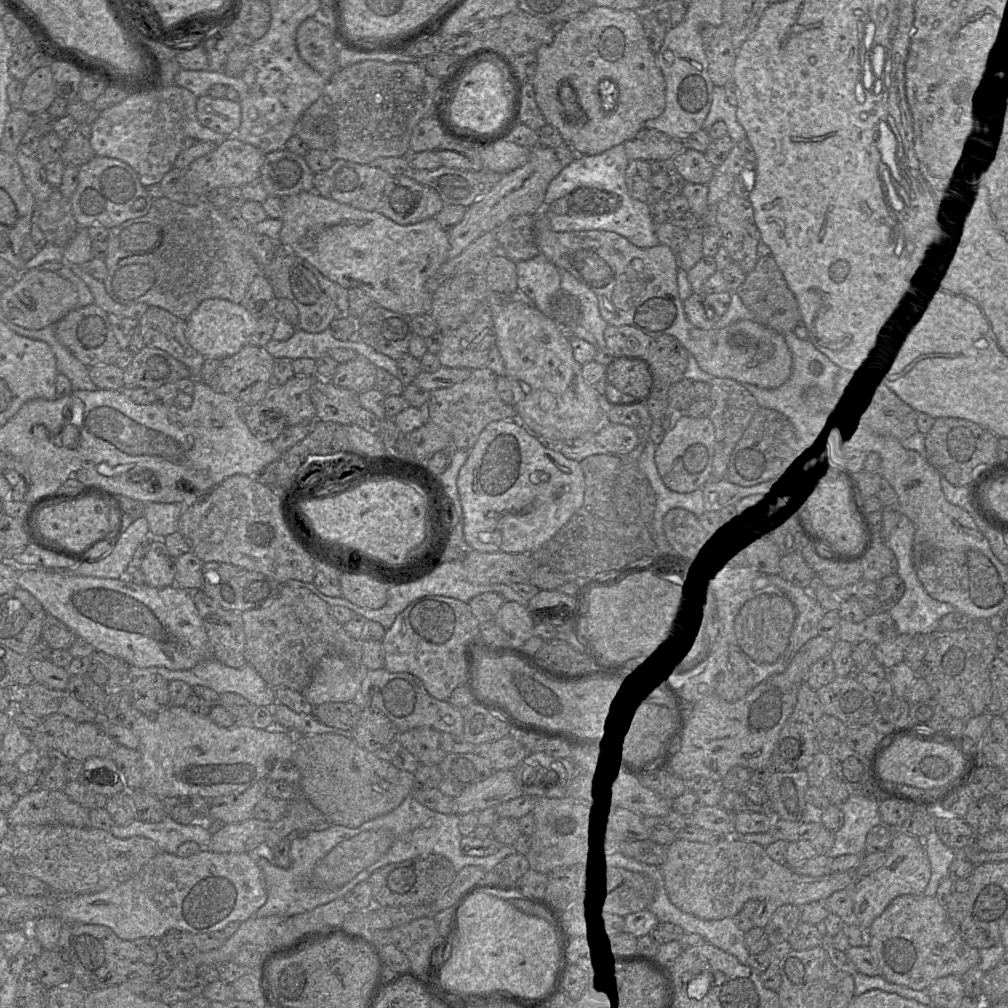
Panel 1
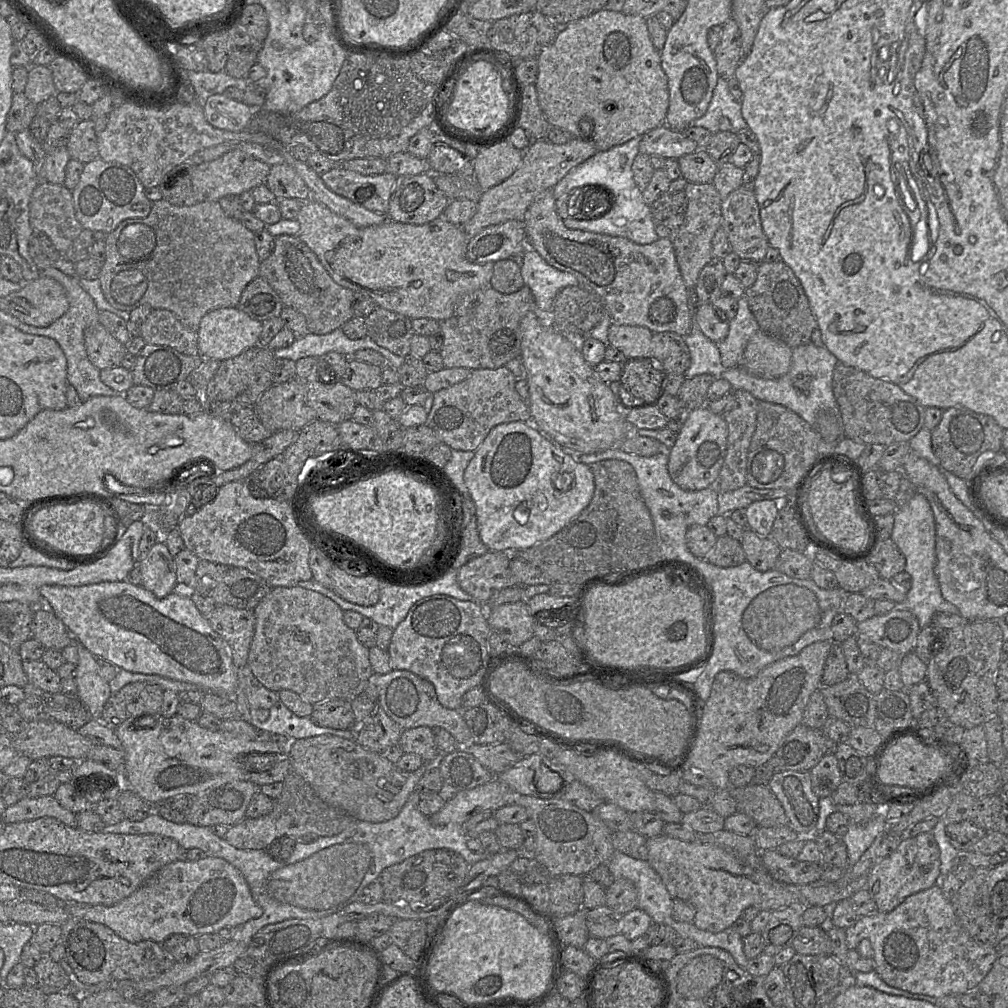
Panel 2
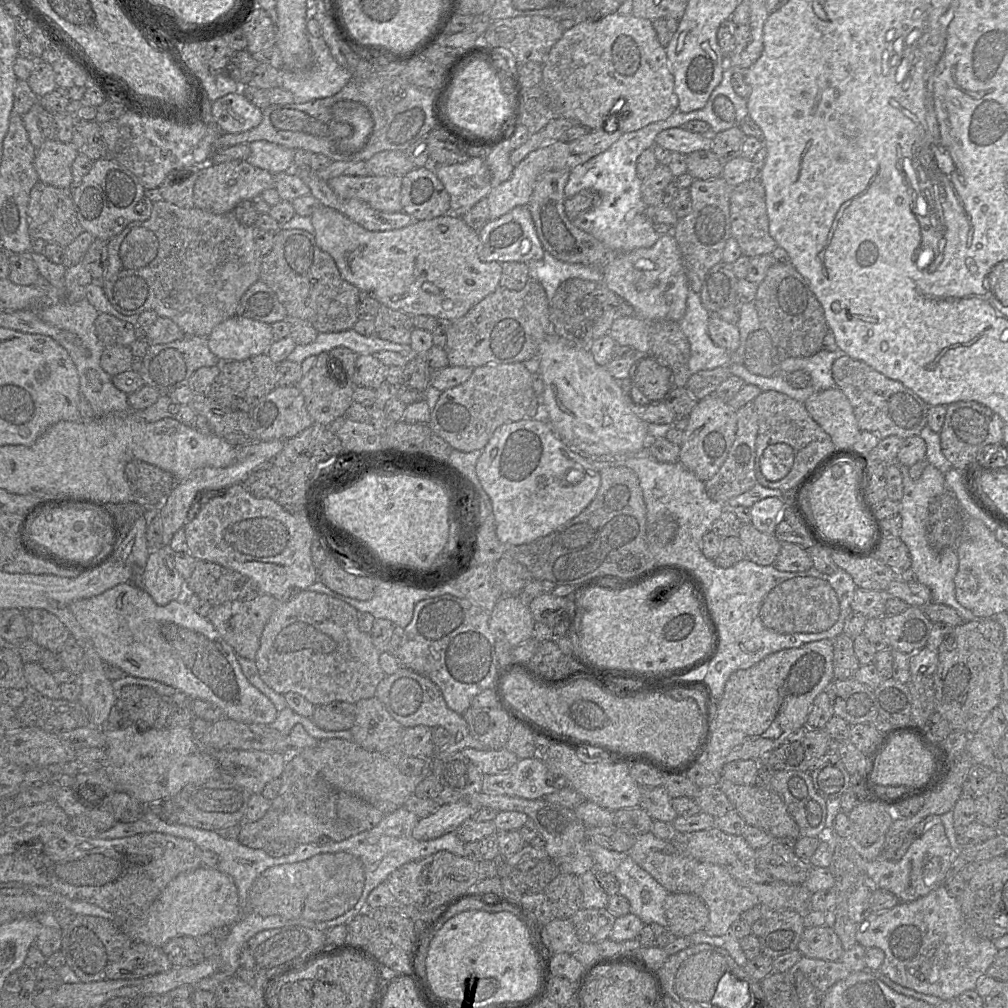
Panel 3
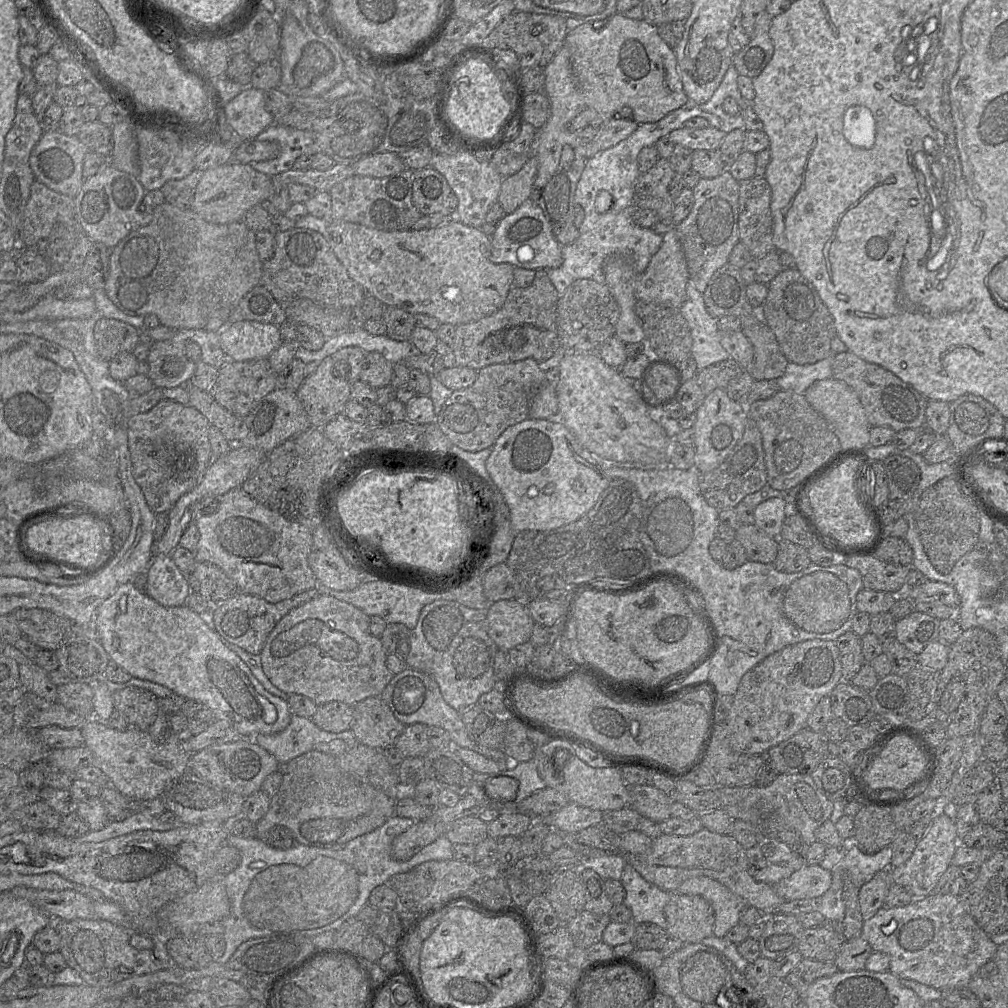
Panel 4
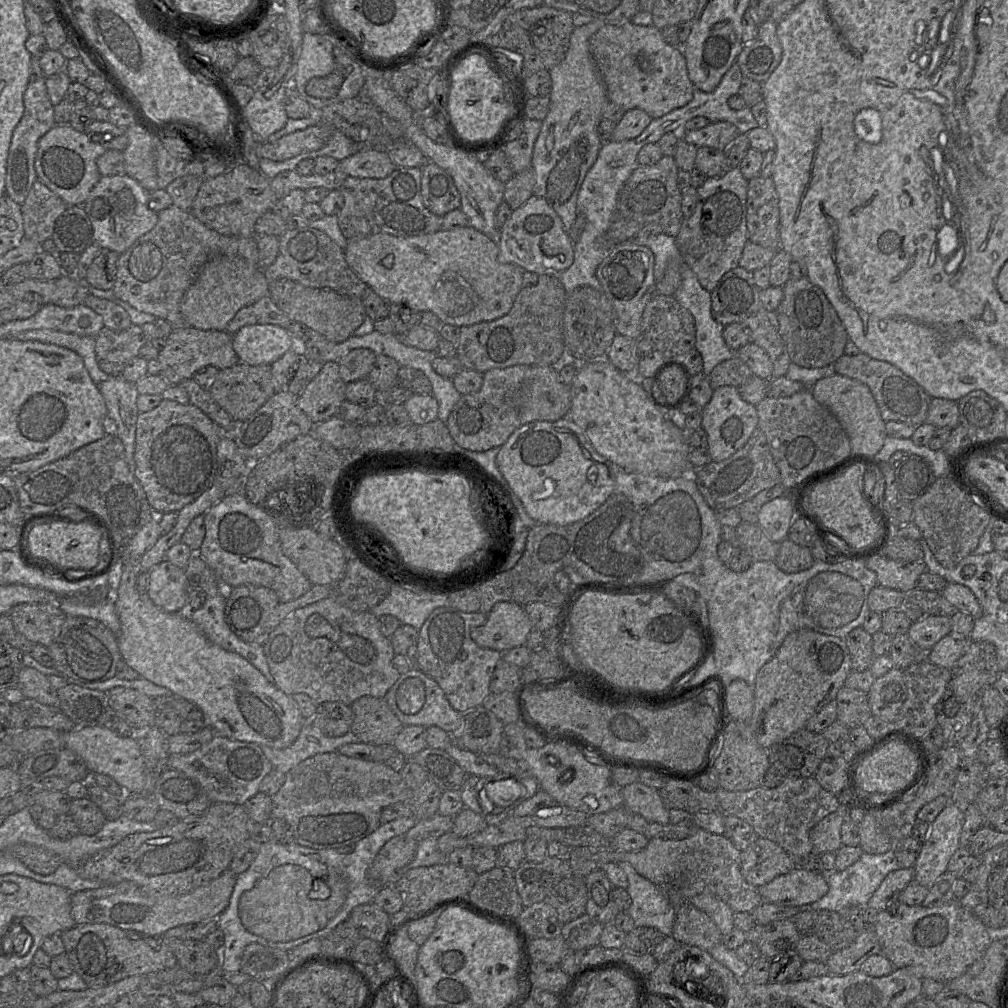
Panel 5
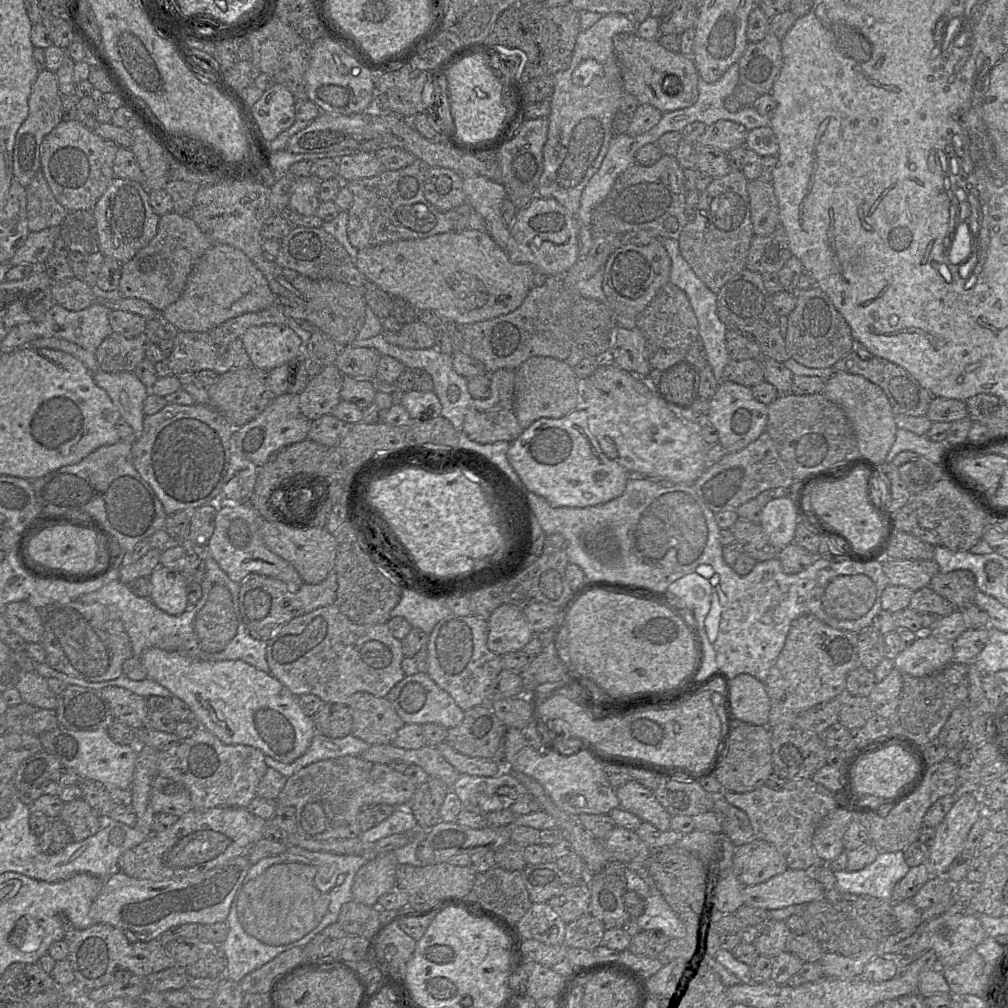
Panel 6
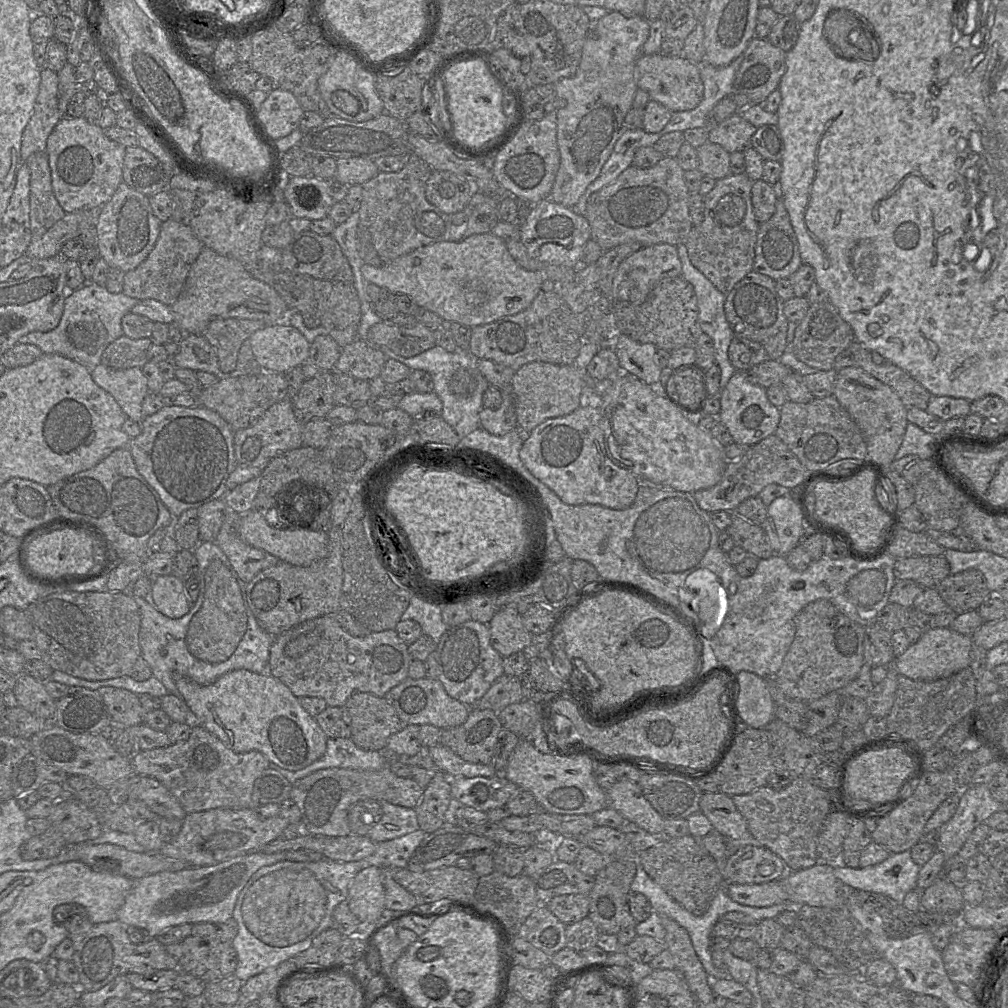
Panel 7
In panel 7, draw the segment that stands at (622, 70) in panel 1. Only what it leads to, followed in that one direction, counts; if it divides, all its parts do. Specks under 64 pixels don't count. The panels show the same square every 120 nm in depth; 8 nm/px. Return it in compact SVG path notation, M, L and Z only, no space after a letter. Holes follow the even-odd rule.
M661 52L640 55L635 62L635 81L638 89L648 93L650 100L659 102L672 112L692 110L703 99L704 86L699 66L683 56L669 57Z

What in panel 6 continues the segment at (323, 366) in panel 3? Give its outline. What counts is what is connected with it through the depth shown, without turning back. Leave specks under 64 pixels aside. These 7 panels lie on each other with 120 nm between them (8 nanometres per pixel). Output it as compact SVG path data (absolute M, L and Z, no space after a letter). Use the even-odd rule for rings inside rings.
M335 364L324 367L298 395L301 412L310 420L331 414L341 401L342 382L343 374Z

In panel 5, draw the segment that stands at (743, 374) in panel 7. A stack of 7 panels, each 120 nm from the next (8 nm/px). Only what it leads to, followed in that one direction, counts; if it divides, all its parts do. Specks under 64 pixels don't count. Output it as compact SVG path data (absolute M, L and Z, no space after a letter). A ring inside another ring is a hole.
M734 386L715 389L710 401L701 409L701 416L701 428L707 434L707 448L714 462L723 461L741 449L758 428L756 405L743 400L738 387Z

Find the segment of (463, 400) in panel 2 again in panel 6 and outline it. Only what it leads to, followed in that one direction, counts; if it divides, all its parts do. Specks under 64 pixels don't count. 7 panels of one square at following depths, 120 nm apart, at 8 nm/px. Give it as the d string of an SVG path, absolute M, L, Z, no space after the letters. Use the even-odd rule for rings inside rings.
M499 369L490 373L490 395L485 399L472 399L466 409L461 432L469 439L489 444L498 441L513 442L520 436L524 429L514 413L514 379L515 370Z

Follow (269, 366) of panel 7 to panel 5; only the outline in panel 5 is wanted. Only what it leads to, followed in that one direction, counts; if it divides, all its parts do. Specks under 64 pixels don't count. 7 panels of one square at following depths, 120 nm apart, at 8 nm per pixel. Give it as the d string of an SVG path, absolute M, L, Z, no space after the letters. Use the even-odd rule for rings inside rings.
M246 325L233 335L233 348L240 363L272 365L291 350L292 337L278 325Z

